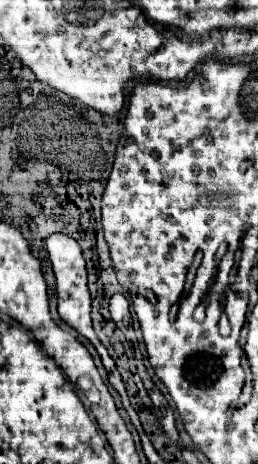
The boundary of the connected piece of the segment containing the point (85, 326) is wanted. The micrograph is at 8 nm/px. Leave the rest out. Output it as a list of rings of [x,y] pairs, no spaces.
[[[57,232],[57,234],[47,236],[45,248],[49,252],[49,258],[51,258],[51,264],[53,264],[53,272],[55,272],[55,278],[57,278],[57,298],[59,298],[59,316],[61,316],[61,320],[65,324],[69,324],[71,328],[75,328],[81,336],[85,336],[95,346],[95,350],[99,352],[105,370],[113,372],[115,370],[115,362],[107,354],[105,346],[99,342],[99,338],[95,336],[93,326],[91,326],[91,316],[89,316],[91,298],[89,298],[89,290],[87,290],[87,270],[85,270],[85,260],[83,260],[79,244],[71,236]]]

